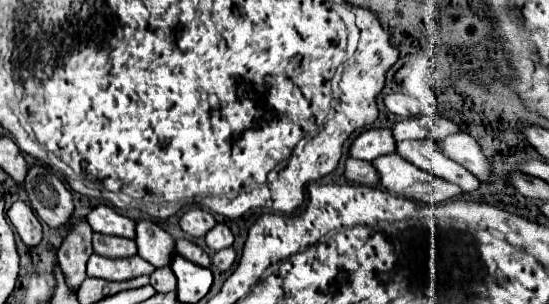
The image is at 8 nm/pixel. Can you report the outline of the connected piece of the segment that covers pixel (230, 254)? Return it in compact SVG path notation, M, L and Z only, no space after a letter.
M224 248L224 250L218 250L218 252L212 256L212 266L214 266L216 270L226 272L226 270L234 264L234 260L236 260L236 252L234 252L232 248Z

